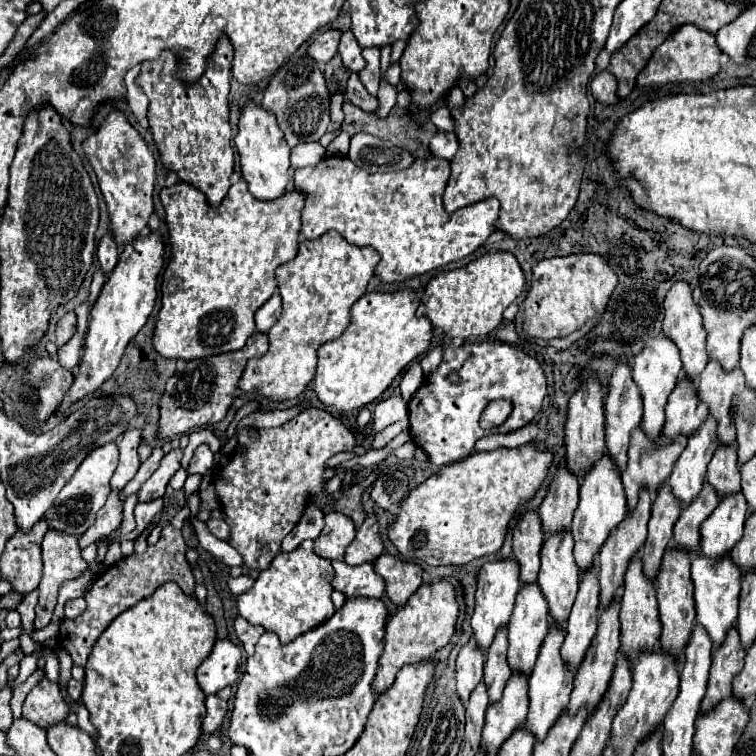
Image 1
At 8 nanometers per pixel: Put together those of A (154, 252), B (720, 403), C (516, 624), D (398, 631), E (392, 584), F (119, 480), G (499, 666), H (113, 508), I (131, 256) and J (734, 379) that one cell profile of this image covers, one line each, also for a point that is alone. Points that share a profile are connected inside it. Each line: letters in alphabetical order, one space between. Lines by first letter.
A I
B J
C
D
E
F
G
H

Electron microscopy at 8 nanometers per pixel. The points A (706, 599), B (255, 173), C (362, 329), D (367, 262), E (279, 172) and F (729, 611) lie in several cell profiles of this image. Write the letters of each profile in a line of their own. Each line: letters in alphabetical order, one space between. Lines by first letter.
A F
B E
C
D

